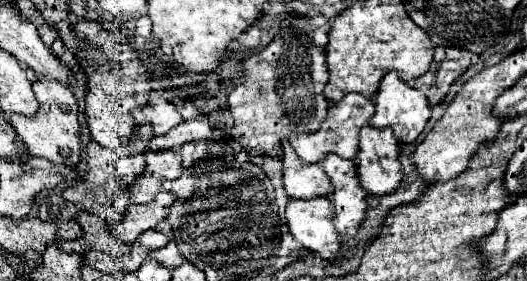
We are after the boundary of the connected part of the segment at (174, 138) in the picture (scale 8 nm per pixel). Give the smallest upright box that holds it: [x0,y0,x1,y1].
[145,120,221,152]

